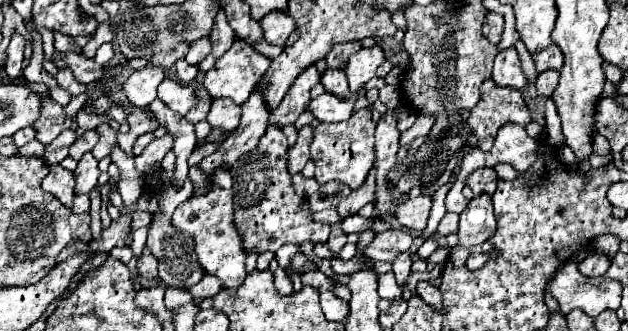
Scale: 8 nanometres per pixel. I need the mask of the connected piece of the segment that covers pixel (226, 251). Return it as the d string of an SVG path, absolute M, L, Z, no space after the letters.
M214 187L208 195L190 197L172 215L174 227L180 231L186 231L188 235L194 237L200 265L206 269L206 273L220 279L222 289L236 289L246 279L246 271L244 271L246 255L242 251L242 239L232 223L232 219L234 219L232 213L234 213L232 191L222 189L222 187Z

